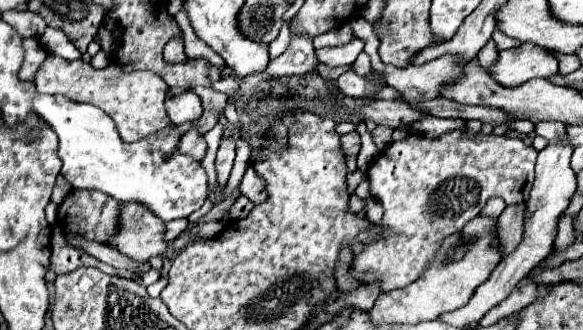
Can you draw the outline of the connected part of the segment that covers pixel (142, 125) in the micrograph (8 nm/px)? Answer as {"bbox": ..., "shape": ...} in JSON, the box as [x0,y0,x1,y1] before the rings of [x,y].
{"bbox":[34,53,170,143],"shape":[[[48,53],[40,69],[36,71],[34,85],[40,93],[50,95],[64,95],[74,101],[92,103],[104,109],[116,123],[120,137],[126,143],[134,143],[162,127],[170,125],[166,119],[164,99],[166,99],[166,83],[162,77],[154,75],[152,71],[132,71],[124,73],[120,67],[108,65],[106,69],[94,69],[86,61],[66,61],[54,53]]]}

